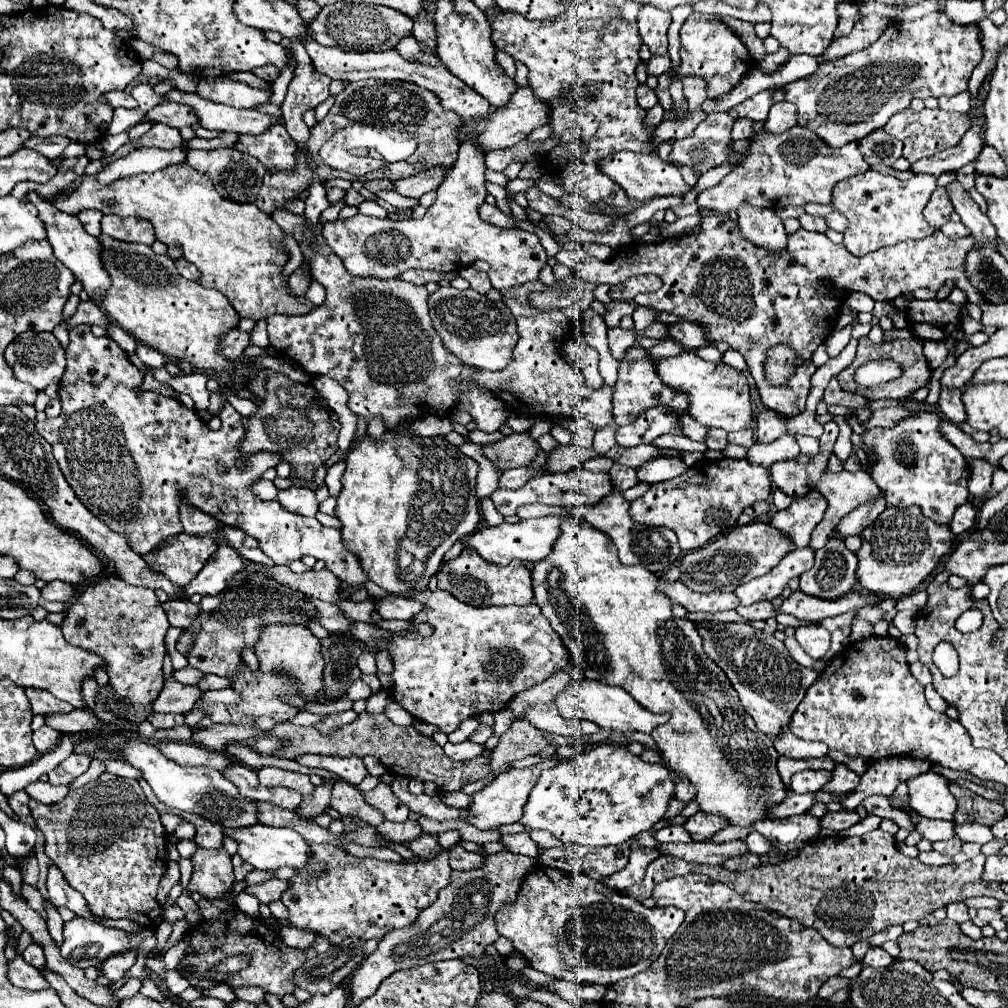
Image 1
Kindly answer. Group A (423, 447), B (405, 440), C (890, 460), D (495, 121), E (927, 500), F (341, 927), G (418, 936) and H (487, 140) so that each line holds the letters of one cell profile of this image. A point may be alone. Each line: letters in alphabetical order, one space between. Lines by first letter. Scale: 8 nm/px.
A B
C E
D H
F
G

